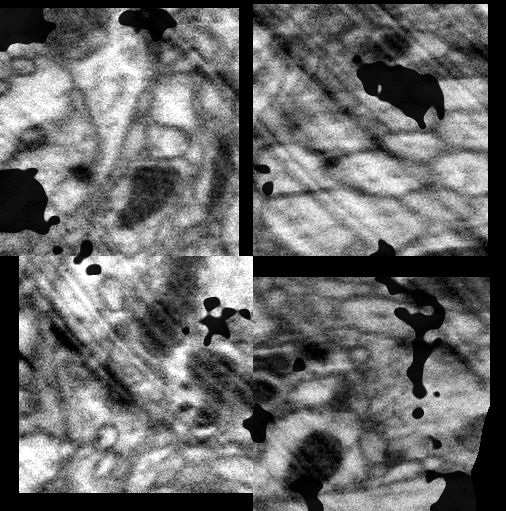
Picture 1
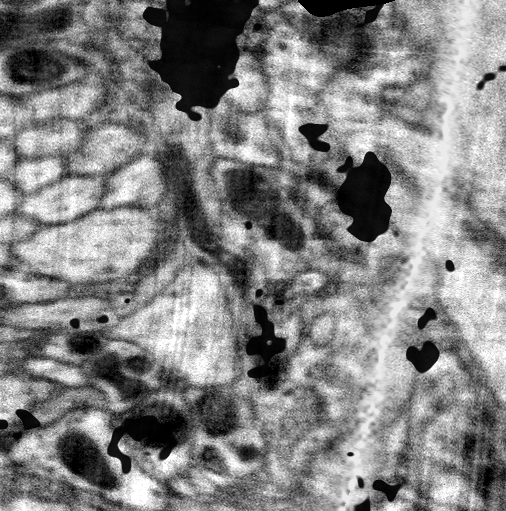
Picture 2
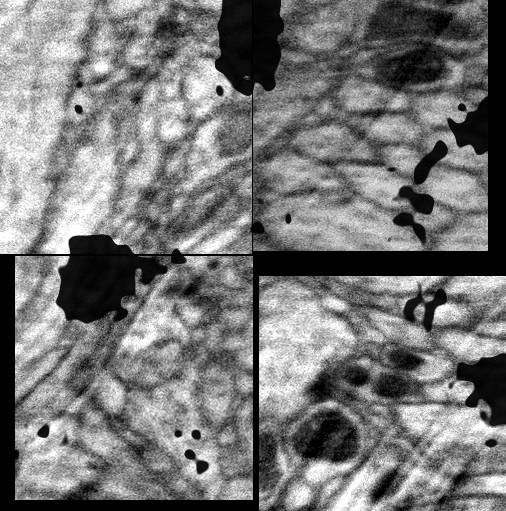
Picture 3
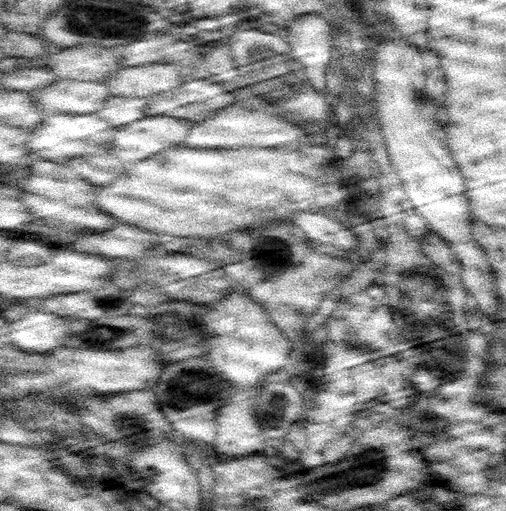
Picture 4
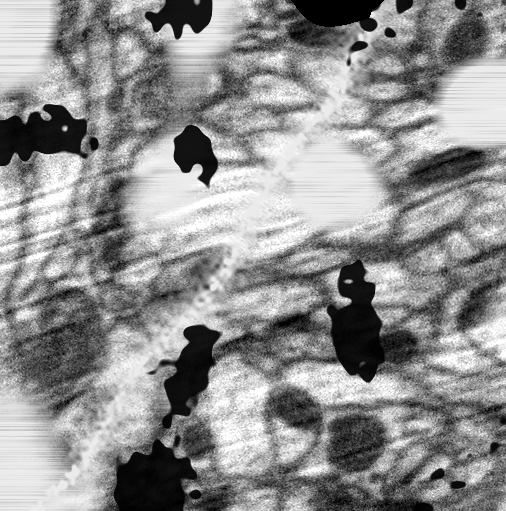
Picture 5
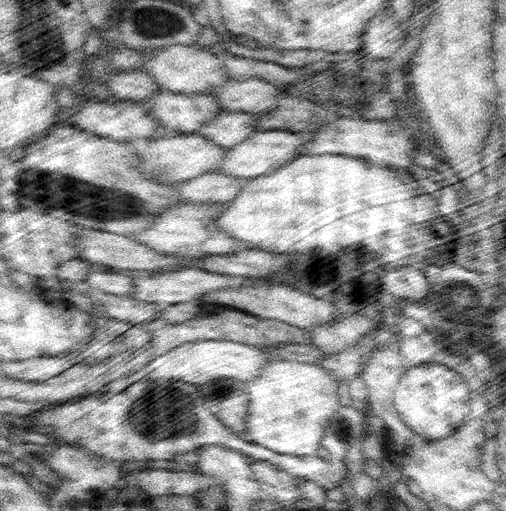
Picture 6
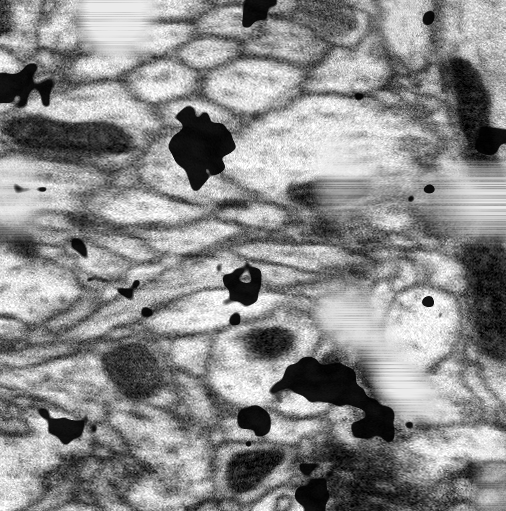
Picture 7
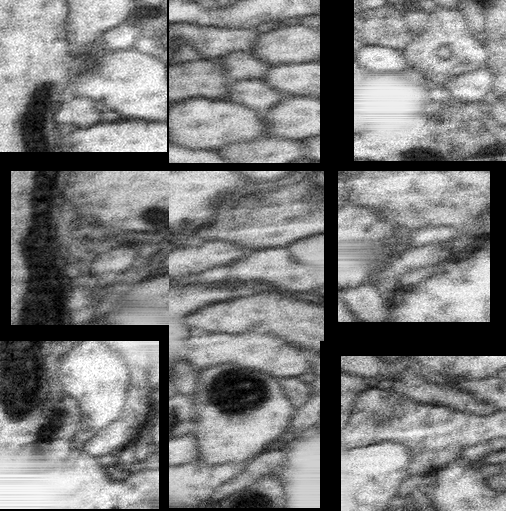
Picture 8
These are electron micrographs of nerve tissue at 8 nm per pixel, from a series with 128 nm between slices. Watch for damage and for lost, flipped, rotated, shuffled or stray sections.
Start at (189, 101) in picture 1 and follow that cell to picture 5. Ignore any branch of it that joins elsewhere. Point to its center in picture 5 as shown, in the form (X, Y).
(131, 52)

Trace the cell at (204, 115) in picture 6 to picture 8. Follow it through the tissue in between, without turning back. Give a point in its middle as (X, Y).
(310, 79)

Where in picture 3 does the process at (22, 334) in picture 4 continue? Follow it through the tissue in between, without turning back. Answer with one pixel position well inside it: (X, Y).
(460, 389)

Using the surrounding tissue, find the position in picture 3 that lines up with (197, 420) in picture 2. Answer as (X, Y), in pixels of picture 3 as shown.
(291, 432)

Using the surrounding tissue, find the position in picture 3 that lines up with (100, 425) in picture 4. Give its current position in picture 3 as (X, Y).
(410, 475)

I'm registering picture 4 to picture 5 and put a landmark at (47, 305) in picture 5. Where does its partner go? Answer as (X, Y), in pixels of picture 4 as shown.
(438, 267)

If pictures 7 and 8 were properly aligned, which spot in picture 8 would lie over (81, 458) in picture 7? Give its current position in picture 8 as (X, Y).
(430, 509)

